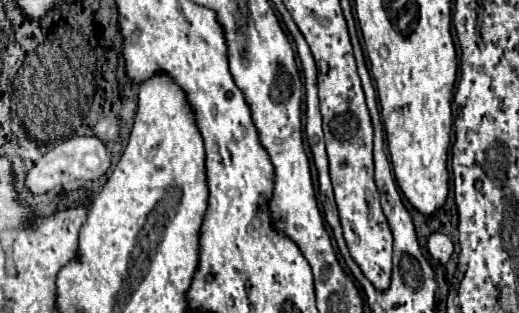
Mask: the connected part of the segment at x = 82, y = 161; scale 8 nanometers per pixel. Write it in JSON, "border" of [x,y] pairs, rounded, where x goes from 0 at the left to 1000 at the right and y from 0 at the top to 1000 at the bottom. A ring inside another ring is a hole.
{"border":[[[183,435],[137,441],[137,447],[106,466],[102,479],[94,479],[75,518],[64,524],[60,543],[48,550],[48,607],[64,626],[79,626],[94,607],[106,607],[106,601],[145,581],[145,575],[152,575],[152,581],[191,575],[195,562],[202,562],[206,543],[210,543],[210,498],[191,441],[183,441]]]}

